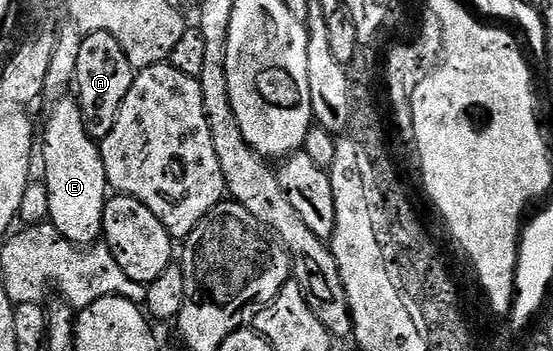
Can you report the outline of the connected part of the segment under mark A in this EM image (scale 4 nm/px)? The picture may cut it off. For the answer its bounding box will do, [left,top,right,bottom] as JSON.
[74,31,137,142]

